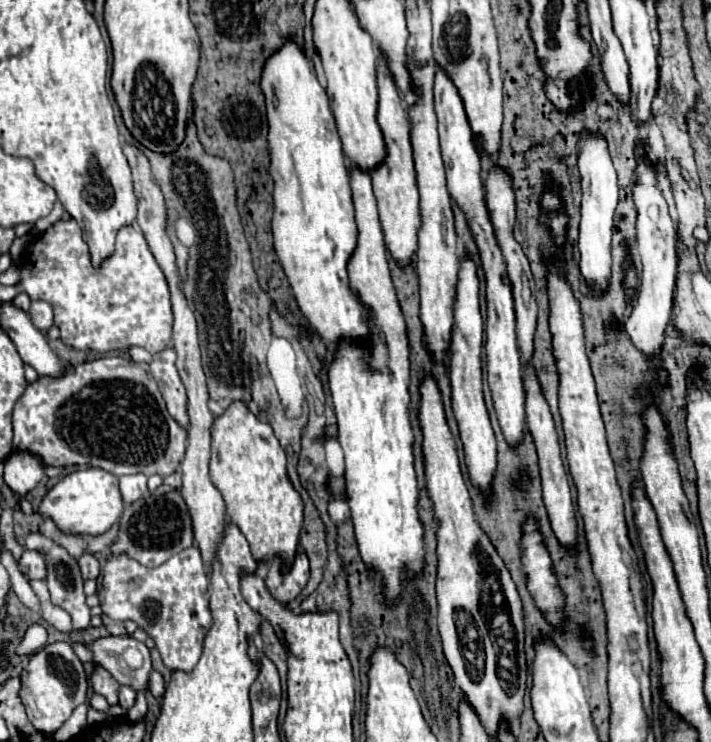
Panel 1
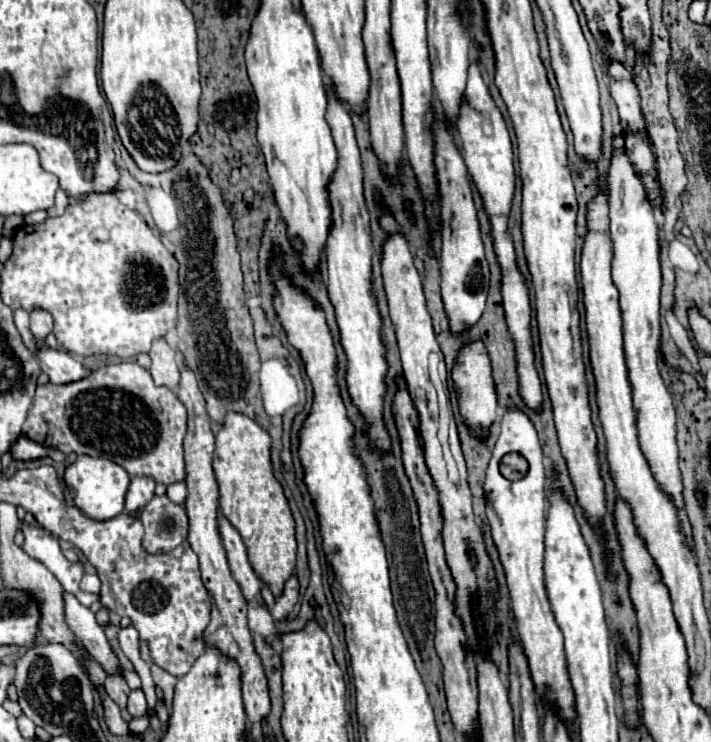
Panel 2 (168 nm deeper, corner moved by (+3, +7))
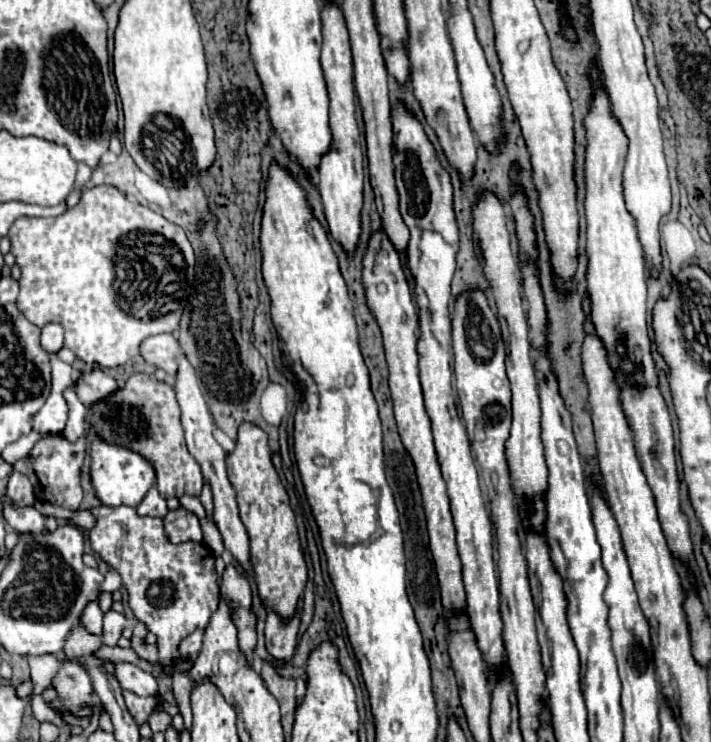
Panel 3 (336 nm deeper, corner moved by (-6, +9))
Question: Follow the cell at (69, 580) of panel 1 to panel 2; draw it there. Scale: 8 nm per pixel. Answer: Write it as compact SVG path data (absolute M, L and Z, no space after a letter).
M63 593L63 601L65 601L65 615L67 615L65 621L73 631L73 635L77 637L77 641L83 643L83 647L101 663L101 667L107 673L117 673L119 661L113 655L101 625L95 621L93 611L81 605L73 593Z

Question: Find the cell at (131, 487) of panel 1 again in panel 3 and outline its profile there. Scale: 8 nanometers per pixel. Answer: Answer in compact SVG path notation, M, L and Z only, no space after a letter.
M152 487L148 491L148 495L142 499L142 503L136 507L138 515L148 515L148 517L166 517L168 513L168 507L166 507L166 499L160 497L158 489Z

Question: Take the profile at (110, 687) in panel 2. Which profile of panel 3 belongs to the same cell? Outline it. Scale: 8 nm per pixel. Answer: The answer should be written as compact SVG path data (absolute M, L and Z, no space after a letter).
M124 691L124 701L126 701L130 715L134 717L134 721L138 725L148 721L148 717L156 705L156 701L152 701L152 697L136 697L134 693L128 693L128 691Z

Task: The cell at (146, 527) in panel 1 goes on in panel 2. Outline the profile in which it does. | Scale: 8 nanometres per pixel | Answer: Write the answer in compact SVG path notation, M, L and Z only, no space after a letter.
M167 495L153 497L143 507L141 523L145 527L143 549L151 555L169 553L187 541L187 513L183 505L173 503Z

